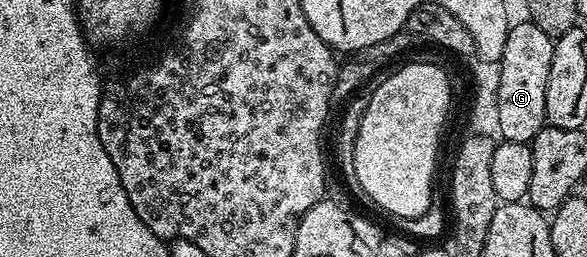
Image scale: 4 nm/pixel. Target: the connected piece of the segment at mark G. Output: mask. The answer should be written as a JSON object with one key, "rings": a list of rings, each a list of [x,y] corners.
{"rings":[[[523,20],[517,24],[509,25],[506,36],[506,46],[502,51],[499,62],[501,79],[498,80],[497,106],[499,137],[505,142],[531,143],[534,136],[544,129],[546,125],[546,79],[550,76],[550,60],[554,40],[542,28],[538,28],[530,20]]]}

